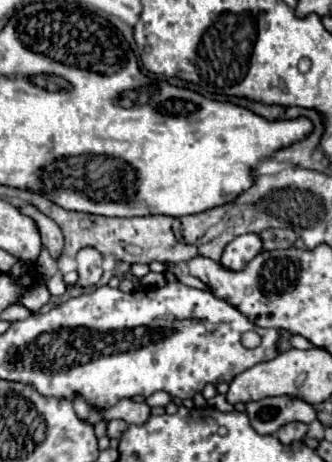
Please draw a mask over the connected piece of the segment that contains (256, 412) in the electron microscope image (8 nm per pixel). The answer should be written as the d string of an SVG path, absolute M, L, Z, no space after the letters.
M266 397L262 401L250 401L246 403L246 413L260 435L274 435L280 427L292 421L312 423L316 419L314 407L296 397Z

